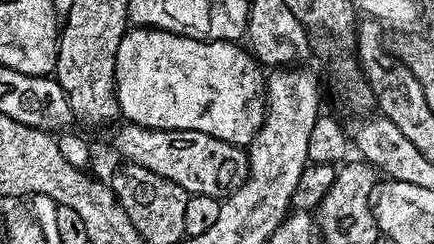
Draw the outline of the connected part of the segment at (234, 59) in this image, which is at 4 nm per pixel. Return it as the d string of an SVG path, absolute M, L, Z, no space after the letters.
M132 27L123 33L121 46L117 46L115 63L115 93L119 99L119 110L124 121L139 124L143 128L172 128L173 130L201 130L213 138L221 138L230 144L247 146L253 141L267 113L265 95L265 72L258 60L246 47L230 40L194 40L188 36L179 36L176 32L163 32L160 28Z

